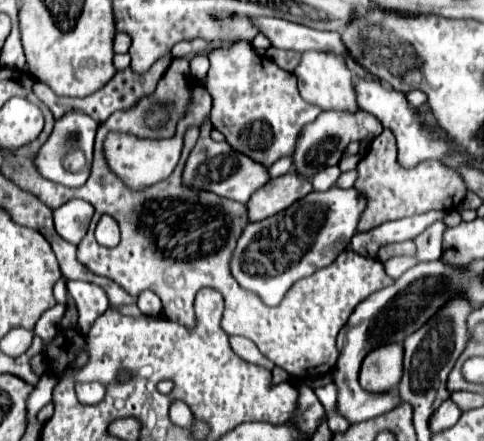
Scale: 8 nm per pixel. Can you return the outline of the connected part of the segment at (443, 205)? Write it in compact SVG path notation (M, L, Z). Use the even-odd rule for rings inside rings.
M384 129L382 135L378 135L372 141L368 153L360 159L356 171L358 171L358 179L354 183L354 189L362 191L362 195L366 195L366 209L360 217L358 233L370 231L388 221L412 217L412 215L426 213L432 209L452 211L464 201L464 197L468 193L462 177L456 171L444 167L440 161L426 159L426 161L418 163L416 167L404 169L398 163L396 139L388 129Z

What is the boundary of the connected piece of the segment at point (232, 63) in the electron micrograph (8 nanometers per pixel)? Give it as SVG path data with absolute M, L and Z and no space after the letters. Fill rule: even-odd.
M238 41L232 45L216 47L208 53L208 59L210 59L210 69L206 75L206 87L214 99L212 127L224 133L226 141L230 143L230 147L234 147L234 151L242 151L244 155L248 155L256 163L262 163L264 167L270 167L280 157L292 155L300 129L306 123L312 123L320 113L318 107L306 103L300 97L298 85L296 85L298 79L294 79L292 73L282 71L272 59L256 55L248 41Z

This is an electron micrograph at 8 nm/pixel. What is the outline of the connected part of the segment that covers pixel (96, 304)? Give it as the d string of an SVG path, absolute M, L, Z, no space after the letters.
M68 281L66 287L68 295L74 299L78 307L77 329L80 329L82 335L88 335L92 323L108 309L106 293L98 285L86 281Z

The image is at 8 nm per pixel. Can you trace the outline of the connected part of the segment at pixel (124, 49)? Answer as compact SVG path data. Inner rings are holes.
M116 33L113 41L113 51L116 53L128 53L131 38L126 33Z

